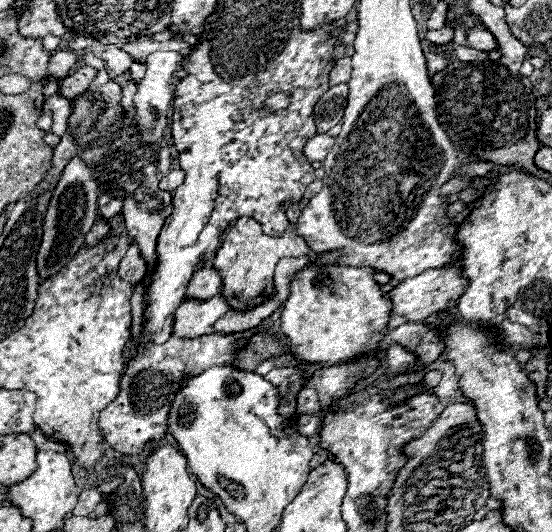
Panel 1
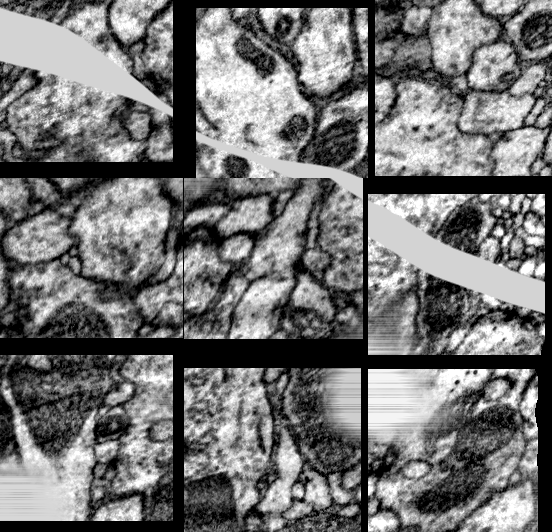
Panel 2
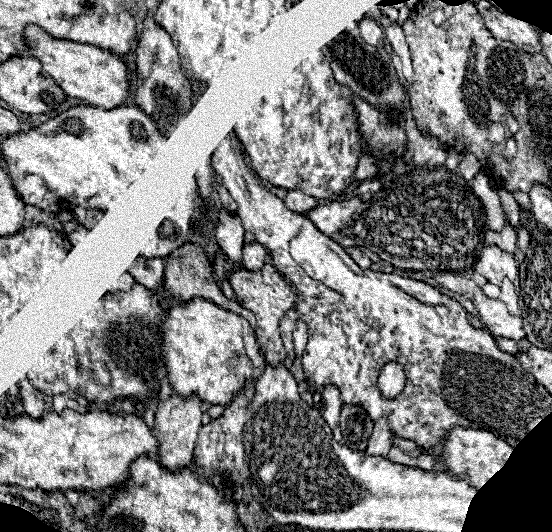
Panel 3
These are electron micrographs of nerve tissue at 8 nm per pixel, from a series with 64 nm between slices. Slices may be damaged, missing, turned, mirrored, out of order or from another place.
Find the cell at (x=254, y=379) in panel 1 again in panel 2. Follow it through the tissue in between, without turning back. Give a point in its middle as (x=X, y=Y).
(x=252, y=123)

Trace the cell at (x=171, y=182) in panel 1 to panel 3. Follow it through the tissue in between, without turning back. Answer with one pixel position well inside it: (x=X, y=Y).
(x=361, y=257)

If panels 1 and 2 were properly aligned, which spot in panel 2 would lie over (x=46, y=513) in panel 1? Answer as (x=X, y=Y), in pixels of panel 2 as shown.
(x=460, y=10)

